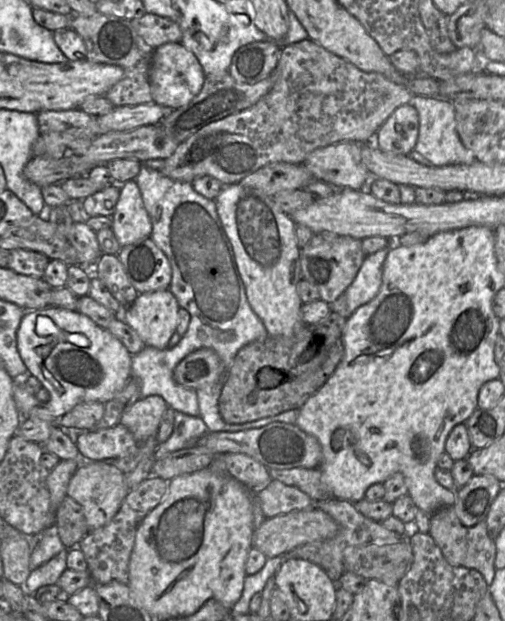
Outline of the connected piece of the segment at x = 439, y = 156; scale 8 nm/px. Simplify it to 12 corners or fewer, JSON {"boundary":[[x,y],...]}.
{"boundary":[[413,95],[414,151],[435,167],[475,160],[453,101]]}

